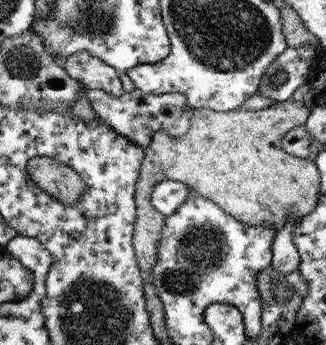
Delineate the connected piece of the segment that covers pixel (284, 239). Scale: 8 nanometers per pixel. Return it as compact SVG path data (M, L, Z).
M288 215L286 226L279 230L273 239L271 264L283 276L293 270L298 270L300 263L300 255L292 242L292 231L298 218L294 215Z

